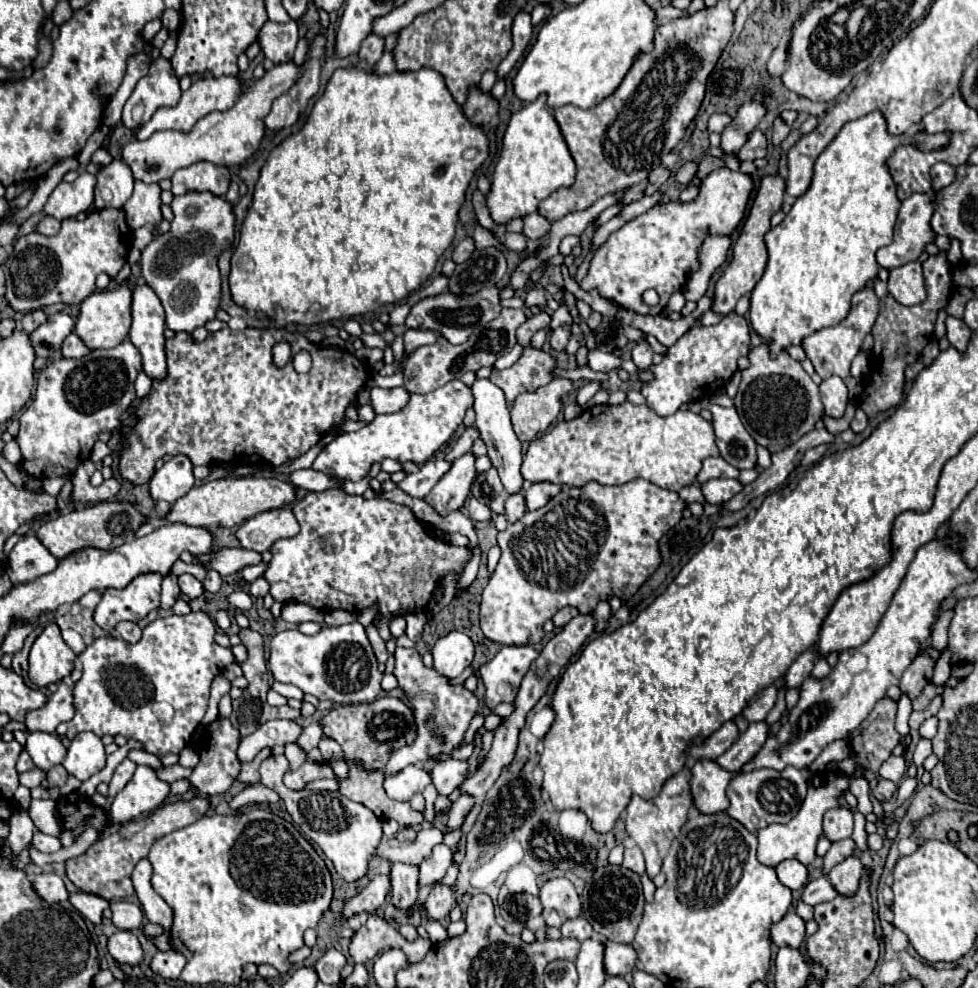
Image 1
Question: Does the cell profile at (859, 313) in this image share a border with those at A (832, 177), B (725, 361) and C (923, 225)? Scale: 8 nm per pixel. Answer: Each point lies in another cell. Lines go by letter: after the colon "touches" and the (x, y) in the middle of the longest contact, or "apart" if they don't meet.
A: touches (840, 321)
B: apart
C: apart

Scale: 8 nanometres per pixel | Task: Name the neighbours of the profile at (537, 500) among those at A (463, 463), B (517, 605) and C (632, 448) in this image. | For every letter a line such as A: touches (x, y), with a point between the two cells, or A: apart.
A: apart
B: touches (547, 502)
C: touches (550, 482)

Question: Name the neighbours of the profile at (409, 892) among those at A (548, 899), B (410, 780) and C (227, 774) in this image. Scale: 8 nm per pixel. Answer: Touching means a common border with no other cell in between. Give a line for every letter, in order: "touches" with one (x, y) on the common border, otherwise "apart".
A: apart
B: apart
C: apart

